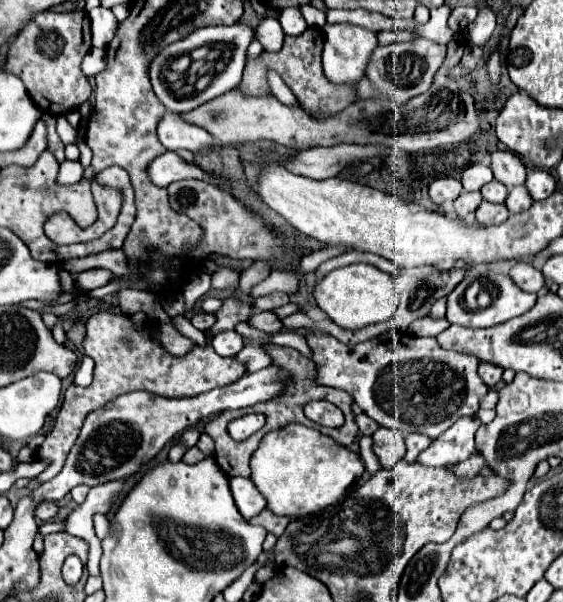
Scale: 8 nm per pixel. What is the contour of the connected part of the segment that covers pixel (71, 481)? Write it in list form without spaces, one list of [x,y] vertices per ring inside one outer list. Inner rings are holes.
[[[265,367],[257,373],[245,373],[235,383],[229,383],[219,389],[211,389],[207,393],[185,397],[185,399],[165,399],[145,391],[135,391],[109,401],[103,409],[93,411],[87,415],[81,433],[67,455],[67,461],[57,477],[39,485],[33,495],[45,501],[59,501],[63,499],[73,487],[77,485],[101,485],[113,479],[131,477],[137,473],[145,463],[149,463],[169,441],[173,441],[179,433],[193,427],[197,421],[217,415],[227,409],[241,409],[247,405],[255,405],[267,399],[273,399],[283,391],[285,375],[271,367]]]

